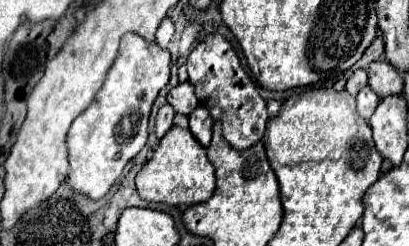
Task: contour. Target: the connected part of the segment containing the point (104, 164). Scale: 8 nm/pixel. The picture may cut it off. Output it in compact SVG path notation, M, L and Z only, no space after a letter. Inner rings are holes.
M126 35L122 49L114 61L96 101L80 113L70 125L68 147L68 185L94 201L102 199L116 179L122 175L126 163L138 155L148 139L148 117L152 103L160 89L170 79L170 53L154 43L142 41L138 35Z

